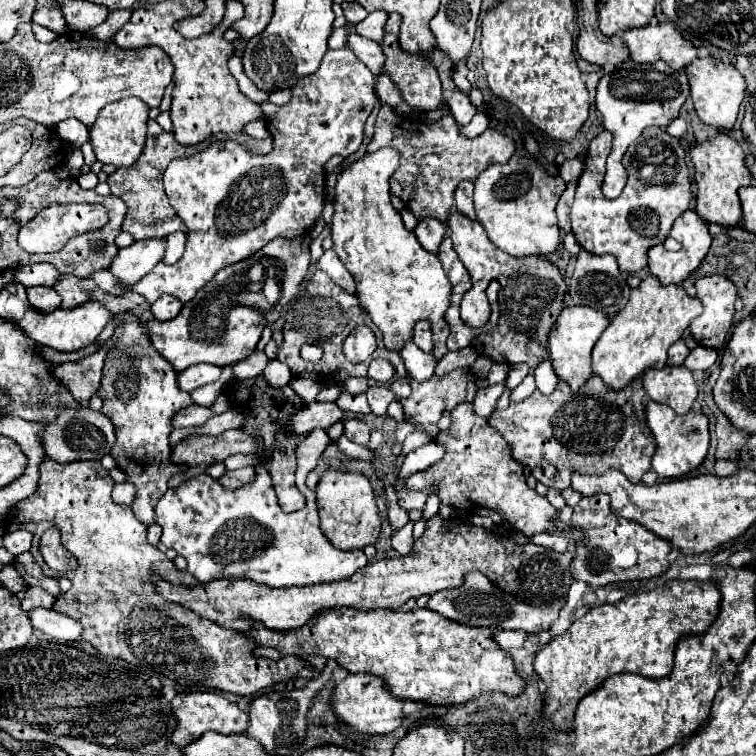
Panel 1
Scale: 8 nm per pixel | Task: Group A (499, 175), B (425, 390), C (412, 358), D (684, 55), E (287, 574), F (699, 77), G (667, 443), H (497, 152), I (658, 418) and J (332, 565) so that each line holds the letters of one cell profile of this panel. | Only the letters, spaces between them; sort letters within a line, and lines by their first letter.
A
B
C
D
E J
F
G I
H

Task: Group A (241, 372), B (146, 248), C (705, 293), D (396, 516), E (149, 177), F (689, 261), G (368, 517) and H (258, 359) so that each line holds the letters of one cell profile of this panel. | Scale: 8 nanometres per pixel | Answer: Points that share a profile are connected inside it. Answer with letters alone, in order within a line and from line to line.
A H
B
C
D
E
F
G

